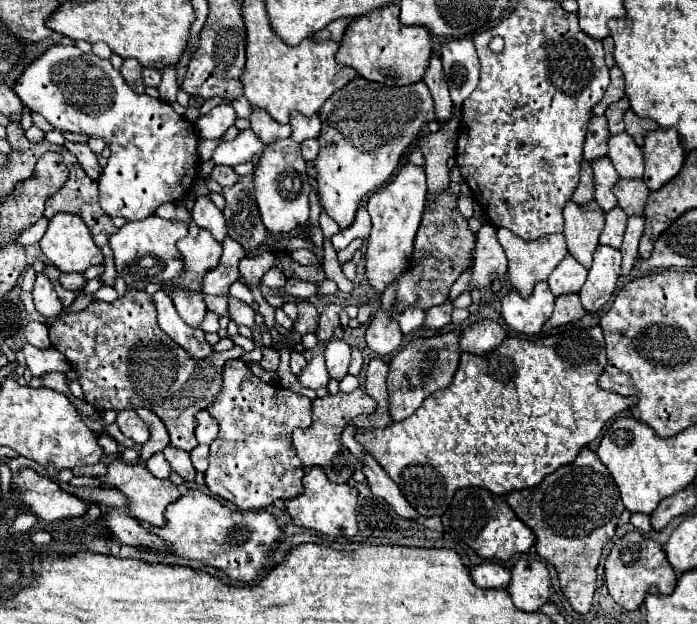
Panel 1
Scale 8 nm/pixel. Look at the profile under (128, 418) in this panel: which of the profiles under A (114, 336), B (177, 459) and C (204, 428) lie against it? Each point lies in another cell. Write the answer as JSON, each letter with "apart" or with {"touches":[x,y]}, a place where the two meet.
{"A":{"touches":[126,409]},"B":"apart","C":"apart"}

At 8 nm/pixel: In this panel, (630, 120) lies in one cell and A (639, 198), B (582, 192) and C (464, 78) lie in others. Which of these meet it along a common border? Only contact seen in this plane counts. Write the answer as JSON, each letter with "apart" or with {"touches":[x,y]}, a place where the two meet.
{"A":"apart","B":"apart","C":"apart"}

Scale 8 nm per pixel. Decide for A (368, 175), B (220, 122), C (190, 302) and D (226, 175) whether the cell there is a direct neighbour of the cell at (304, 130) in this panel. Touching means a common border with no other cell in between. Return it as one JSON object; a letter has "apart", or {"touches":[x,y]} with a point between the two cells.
{"A":{"touches":[321,125]},"B":"apart","C":"apart","D":"apart"}

